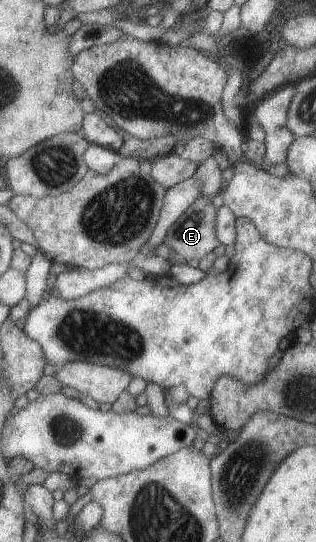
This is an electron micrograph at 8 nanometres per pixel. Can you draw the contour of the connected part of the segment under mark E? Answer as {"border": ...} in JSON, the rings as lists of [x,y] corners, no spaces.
{"border":[[[201,194],[167,228],[163,243],[184,258],[185,262],[191,258],[200,259],[220,244],[215,234],[215,219],[216,207],[211,203],[210,197]]]}

